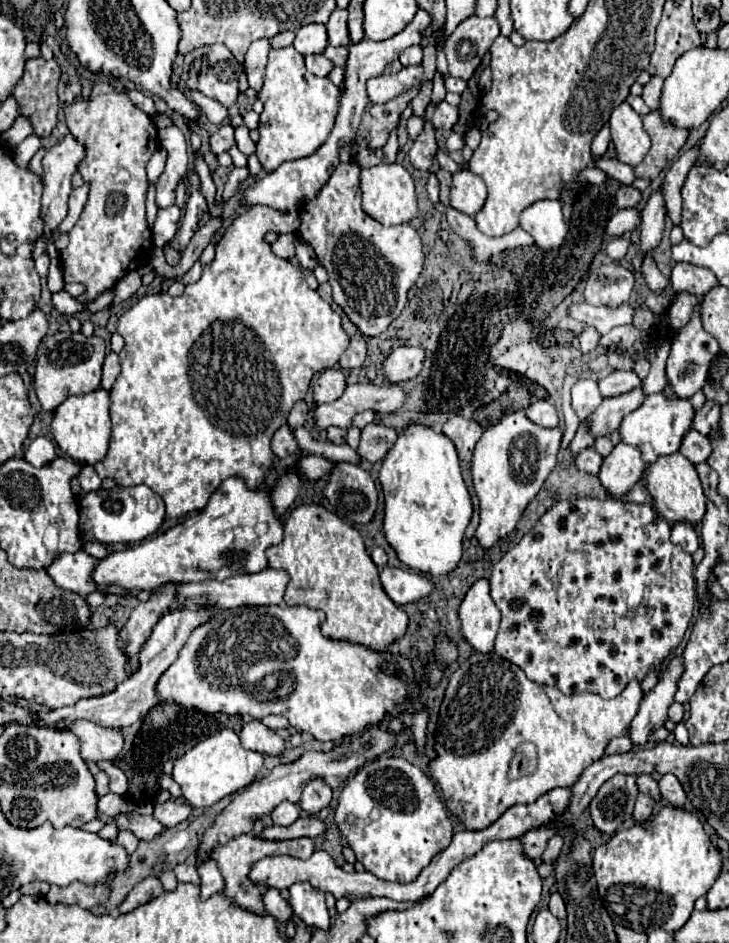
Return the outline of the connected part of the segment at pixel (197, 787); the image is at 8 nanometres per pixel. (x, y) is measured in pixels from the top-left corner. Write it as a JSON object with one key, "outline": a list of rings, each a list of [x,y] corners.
{"outline":[[[221,730],[175,760],[173,780],[181,786],[185,800],[191,806],[213,806],[221,798],[247,788],[263,766],[263,754],[245,750],[233,730]]]}

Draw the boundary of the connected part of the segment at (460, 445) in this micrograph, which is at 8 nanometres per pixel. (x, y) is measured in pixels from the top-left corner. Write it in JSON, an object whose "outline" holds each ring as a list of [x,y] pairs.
{"outline":[[[455,414],[443,425],[443,434],[451,436],[451,440],[455,442],[457,454],[459,454],[459,462],[461,462],[463,480],[471,488],[473,486],[473,482],[471,482],[471,458],[473,458],[475,444],[477,444],[477,440],[483,434],[483,428],[472,418],[466,419],[461,415]]]}

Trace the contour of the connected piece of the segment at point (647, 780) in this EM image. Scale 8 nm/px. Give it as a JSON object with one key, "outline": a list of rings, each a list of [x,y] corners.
{"outline":[[[639,774],[637,778],[637,784],[639,784],[639,792],[643,794],[649,794],[653,800],[661,800],[661,792],[659,792],[659,786],[657,782],[649,776],[649,774]]]}

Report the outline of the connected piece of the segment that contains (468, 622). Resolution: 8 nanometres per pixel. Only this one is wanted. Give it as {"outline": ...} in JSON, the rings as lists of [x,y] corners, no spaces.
{"outline":[[[479,578],[469,588],[459,608],[459,620],[463,626],[463,636],[477,652],[493,650],[493,640],[499,630],[501,612],[489,596],[487,578]]]}

